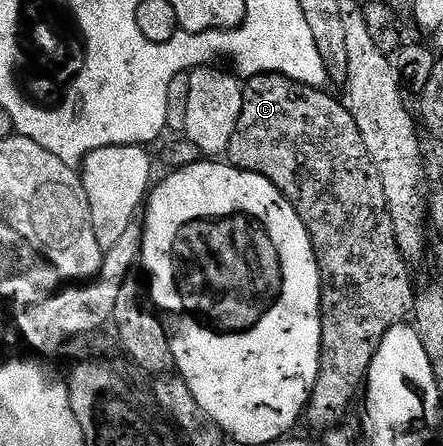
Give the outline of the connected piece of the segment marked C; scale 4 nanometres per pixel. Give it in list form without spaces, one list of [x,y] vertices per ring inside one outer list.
[[[257,75],[253,79],[246,79],[243,83],[243,107],[242,115],[238,117],[237,131],[231,137],[227,150],[227,159],[232,166],[241,171],[259,173],[287,197],[287,201],[299,213],[303,225],[313,242],[313,251],[317,254],[317,264],[321,267],[321,368],[319,377],[315,381],[315,389],[309,397],[307,408],[307,423],[320,429],[333,429],[337,423],[349,411],[349,405],[353,397],[358,396],[359,390],[366,382],[369,374],[369,366],[379,349],[379,341],[397,323],[404,323],[410,318],[413,301],[415,298],[415,286],[409,280],[409,267],[404,255],[402,255],[399,245],[395,241],[395,229],[391,225],[391,213],[387,209],[387,193],[383,193],[383,181],[379,181],[379,169],[371,161],[371,153],[367,153],[367,145],[363,145],[363,137],[359,133],[359,125],[351,117],[351,113],[345,107],[340,98],[332,99],[328,95],[328,90],[319,87],[308,87],[294,79],[288,79],[286,75]]]

